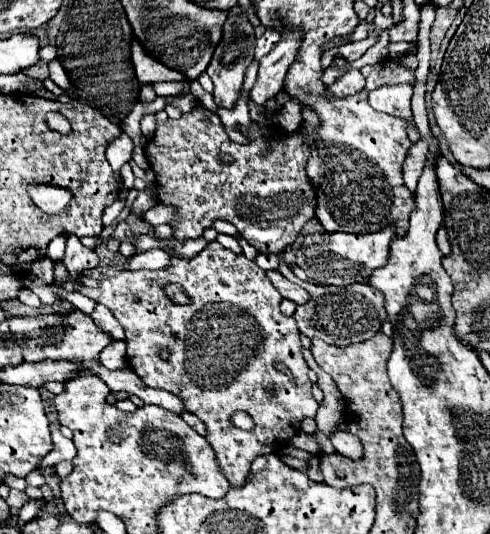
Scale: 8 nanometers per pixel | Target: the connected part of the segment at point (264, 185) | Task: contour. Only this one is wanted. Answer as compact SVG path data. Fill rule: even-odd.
M198 101L190 113L158 125L154 131L154 141L150 139L150 143L146 145L146 153L150 167L156 173L156 181L164 189L160 201L174 205L180 213L180 221L172 225L176 239L196 239L206 227L210 227L214 219L226 219L238 229L240 237L246 239L260 253L282 253L296 239L304 223L314 217L316 211L316 187L306 175L306 163L310 155L310 145L306 143L306 137L316 133L316 129L320 127L318 123L318 115L308 105L302 105L302 127L298 131L284 135L284 131L278 127L264 127L252 121L250 125L240 127L240 131L246 133L246 137L250 139L248 143L240 145L230 143L226 127L220 121L218 113L208 111ZM222 153L228 153L232 157L232 163L224 163L220 159Z

